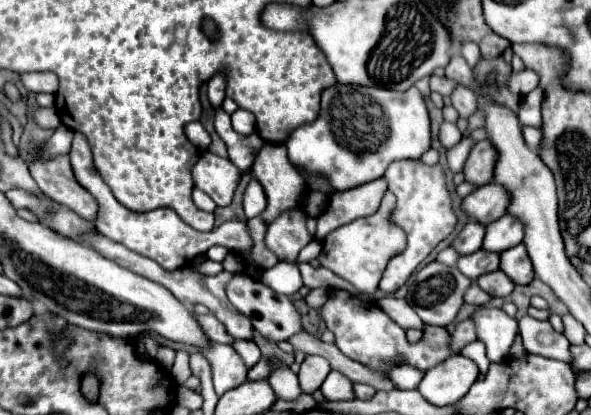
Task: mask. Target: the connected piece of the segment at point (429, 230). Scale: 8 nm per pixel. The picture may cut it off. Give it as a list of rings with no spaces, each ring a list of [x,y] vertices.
[[[400,160],[392,162],[384,174],[388,182],[388,190],[394,192],[396,196],[396,210],[394,210],[394,220],[396,224],[406,232],[408,236],[408,246],[404,252],[396,254],[380,280],[380,290],[386,294],[396,292],[416,270],[416,266],[432,252],[432,248],[444,240],[456,226],[456,214],[452,210],[452,200],[446,190],[446,178],[442,174],[442,168],[436,166],[424,166],[414,160]]]

